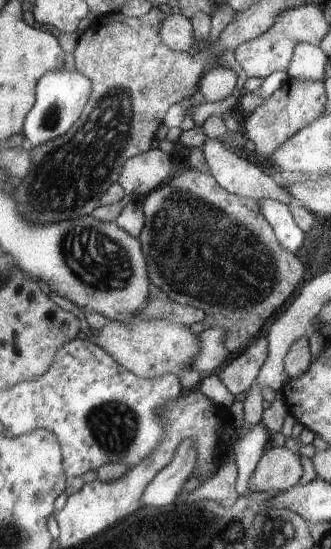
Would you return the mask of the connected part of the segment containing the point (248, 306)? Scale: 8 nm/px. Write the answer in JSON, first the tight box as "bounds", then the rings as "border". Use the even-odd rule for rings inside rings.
{"bounds":[137,169,307,353],"border":[[[193,169],[185,171],[169,185],[149,191],[149,195],[141,199],[141,203],[145,213],[145,229],[137,239],[143,245],[143,253],[147,251],[145,259],[151,287],[163,291],[171,301],[179,305],[201,309],[205,311],[205,315],[215,315],[203,319],[203,325],[221,325],[227,331],[225,347],[229,353],[245,351],[253,335],[257,335],[263,323],[267,323],[267,319],[275,313],[275,309],[279,309],[291,297],[303,273],[307,273],[299,257],[277,241],[275,229],[267,219],[263,219],[263,213],[259,211],[259,203],[255,199],[243,199],[221,189],[221,185],[211,175]],[[181,199],[191,199],[193,217],[181,217],[181,213],[177,211],[177,203]]]}

